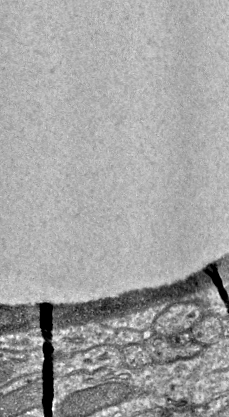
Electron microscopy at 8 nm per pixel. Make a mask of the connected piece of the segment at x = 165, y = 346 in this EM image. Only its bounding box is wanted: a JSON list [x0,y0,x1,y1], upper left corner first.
[142,333,203,363]

